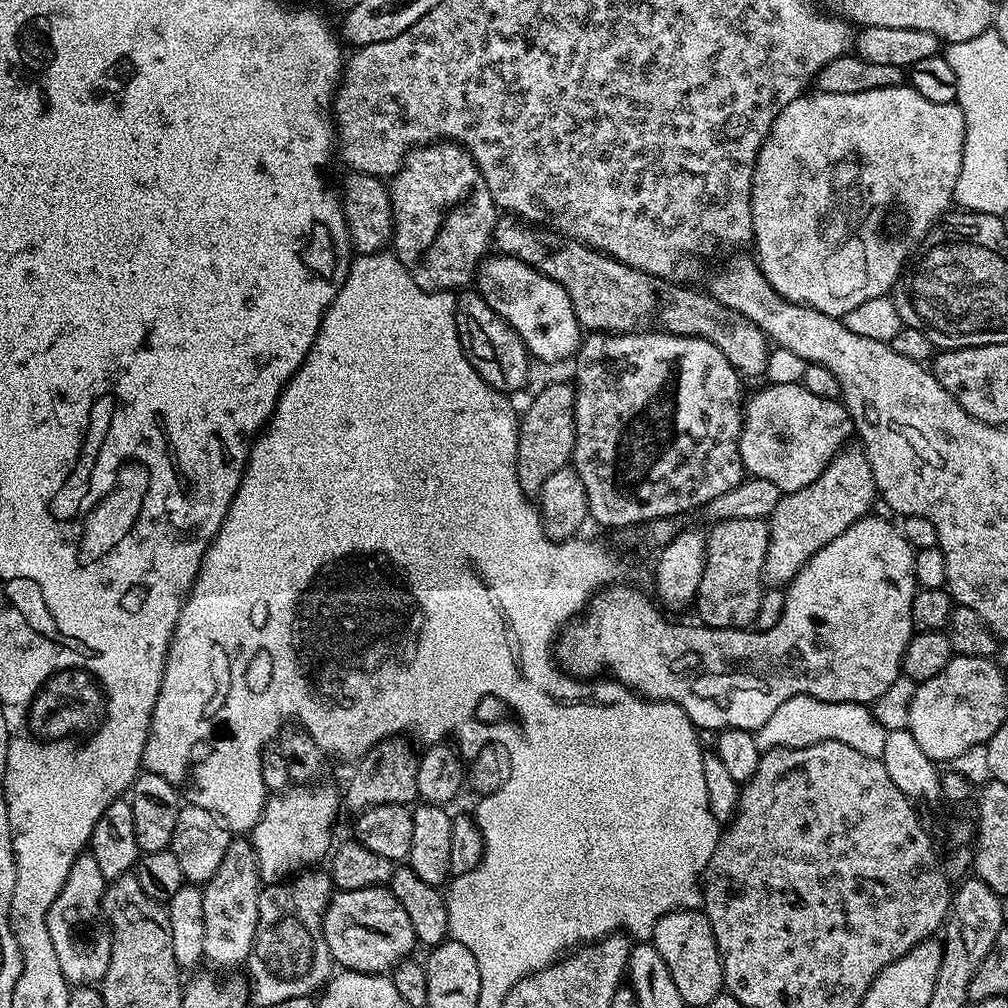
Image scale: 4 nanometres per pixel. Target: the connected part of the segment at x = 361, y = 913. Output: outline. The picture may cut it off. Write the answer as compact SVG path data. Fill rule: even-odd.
M388 886L333 891L332 901L324 912L324 937L333 961L341 969L350 972L391 973L400 961L413 955L412 947L417 947L418 944L414 926L410 926L410 918L406 918L406 910L402 910L402 902L394 898L391 887Z

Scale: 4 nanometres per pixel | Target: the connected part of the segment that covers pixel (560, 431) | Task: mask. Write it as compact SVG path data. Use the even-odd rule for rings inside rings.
M571 383L548 384L533 398L532 405L519 417L516 469L518 482L524 492L539 494L542 482L546 482L546 478L554 474L554 470L569 467L576 441L575 401L576 390Z

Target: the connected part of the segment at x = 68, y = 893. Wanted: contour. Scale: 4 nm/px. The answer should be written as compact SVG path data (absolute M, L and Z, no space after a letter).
M85 850L70 866L70 874L50 910L44 913L44 928L50 930L50 942L54 942L54 954L58 954L58 966L64 979L72 986L96 986L103 980L110 966L110 950L112 949L112 930L104 918L104 889L106 881L102 870L98 870L98 861L91 851Z

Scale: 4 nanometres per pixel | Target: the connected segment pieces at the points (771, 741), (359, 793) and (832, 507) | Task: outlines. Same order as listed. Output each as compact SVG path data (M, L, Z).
M795 696L774 714L762 726L759 735L765 749L770 748L805 748L818 742L833 740L850 746L850 750L858 750L858 754L866 754L866 758L880 759L882 749L886 746L888 731L872 716L871 707L862 704L847 704L846 702L826 702L813 696Z
M400 738L382 740L357 761L348 780L348 789L342 792L342 804L347 811L349 808L352 814L359 814L366 808L383 804L411 805L417 799L416 775L420 762L417 753L412 753L413 745L402 741Z
M845 447L835 456L830 463L822 470L822 474L818 478L814 478L814 482L810 482L810 486L806 486L797 492L789 492L781 495L778 506L774 506L772 515L767 517L768 521L768 549L766 550L766 558L764 559L764 583L768 586L784 586L789 580L796 577L796 571L809 560L814 554L818 554L818 550L822 550L822 546L826 546L826 542L834 542L834 538L838 538L838 534L842 534L842 530L846 530L854 522L858 522L862 517L869 515L873 511L872 503L877 503L878 493L876 483L874 482L874 474L870 470L870 462L865 458L863 451L859 447Z

